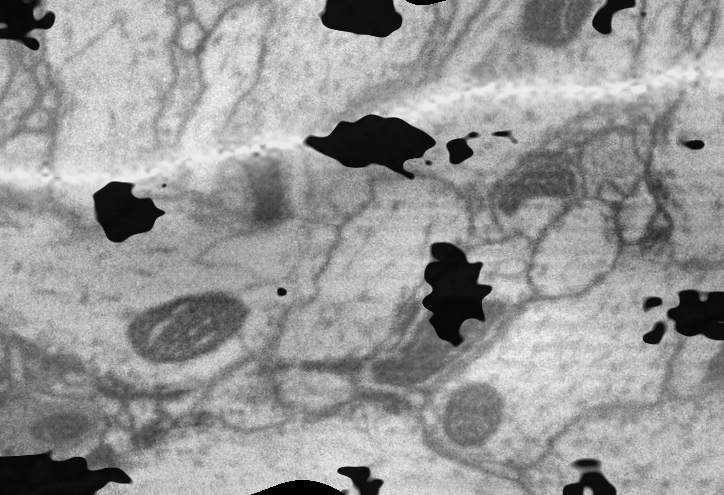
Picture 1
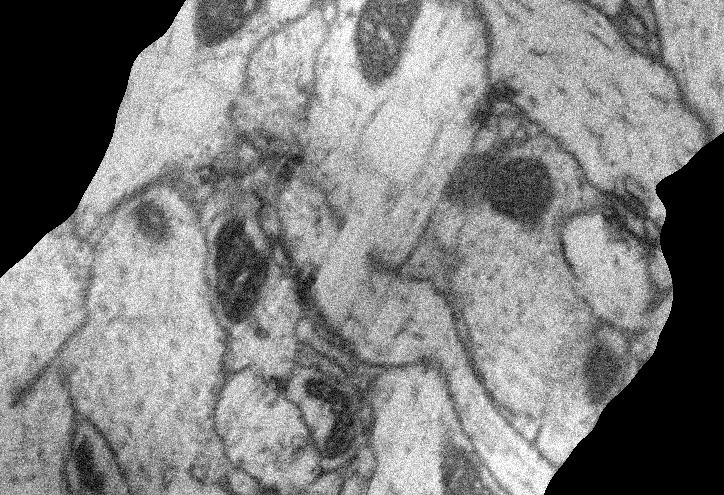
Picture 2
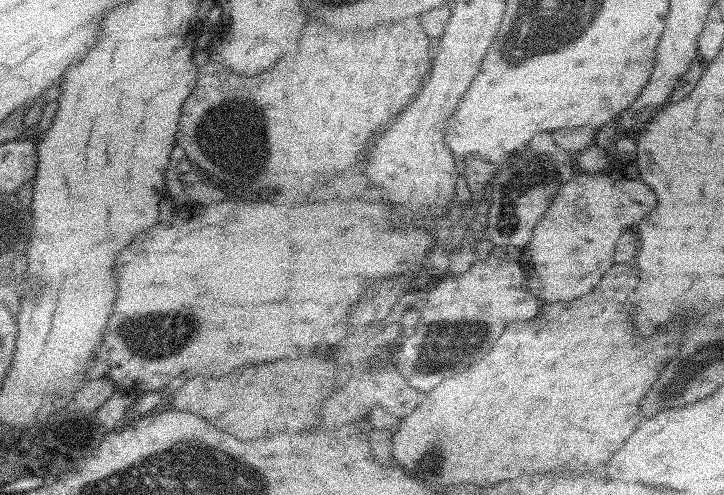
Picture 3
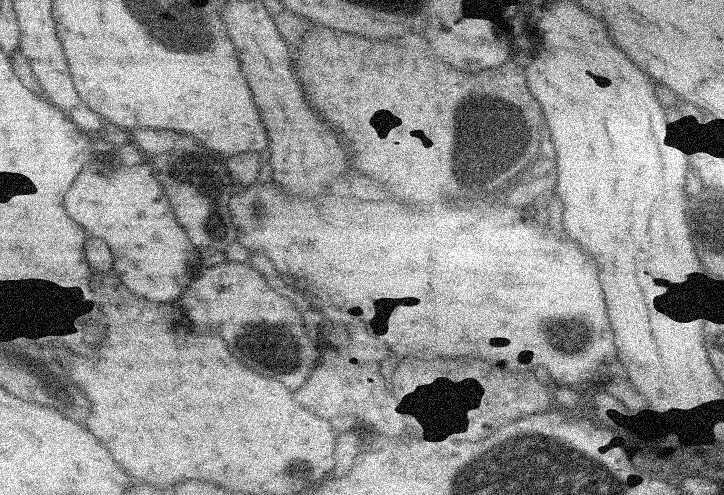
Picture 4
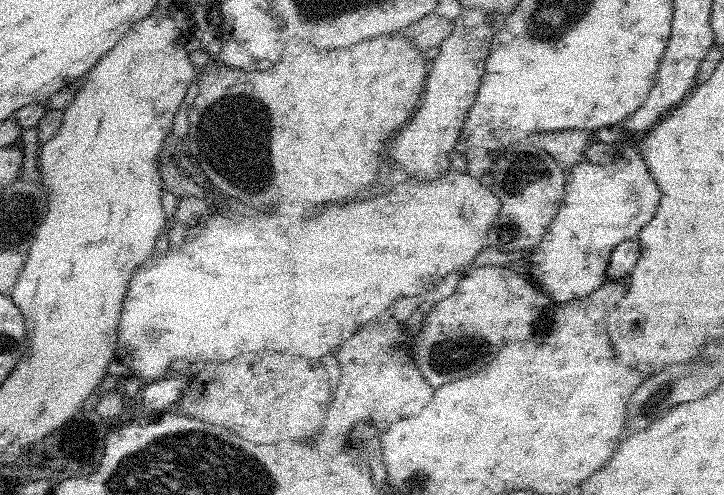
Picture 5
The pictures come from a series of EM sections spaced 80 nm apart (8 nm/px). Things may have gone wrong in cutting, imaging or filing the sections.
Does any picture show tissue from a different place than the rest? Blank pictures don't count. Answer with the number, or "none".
none

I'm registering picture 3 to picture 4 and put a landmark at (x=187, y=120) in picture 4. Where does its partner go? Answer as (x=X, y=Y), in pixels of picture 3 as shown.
(x=536, y=120)

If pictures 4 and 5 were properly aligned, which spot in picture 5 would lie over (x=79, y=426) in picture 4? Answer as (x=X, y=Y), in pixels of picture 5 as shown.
(x=644, y=426)

